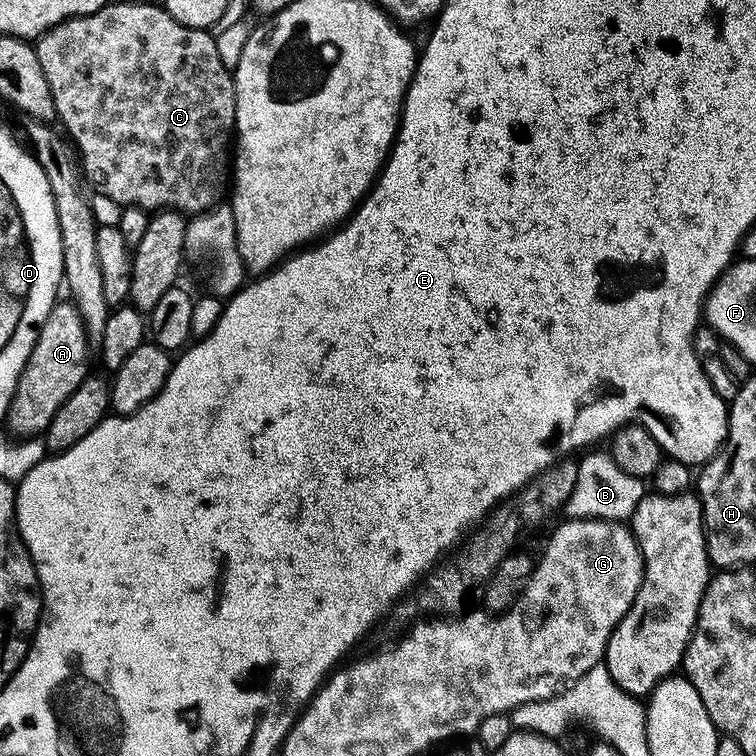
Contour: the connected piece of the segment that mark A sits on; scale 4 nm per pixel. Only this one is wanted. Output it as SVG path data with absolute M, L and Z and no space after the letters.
M71 302L57 303L42 326L38 342L30 354L30 362L20 375L12 405L8 408L6 427L13 432L13 437L40 438L47 433L50 422L54 422L54 414L58 414L58 410L70 402L70 394L74 394L74 390L88 380L92 352L94 356L84 319L76 305Z

